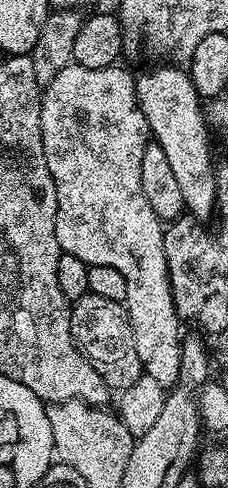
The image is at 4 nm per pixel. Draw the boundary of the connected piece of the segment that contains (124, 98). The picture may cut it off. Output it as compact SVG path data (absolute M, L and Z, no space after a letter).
M116 63L109 67L101 67L100 69L90 69L89 67L81 67L77 64L66 65L61 71L57 71L57 75L53 75L53 79L42 90L39 106L41 107L41 131L43 132L43 146L45 147L45 159L49 167L49 175L53 175L53 183L57 191L57 219L55 220L55 234L57 235L57 243L62 252L69 255L77 255L77 259L81 259L87 266L100 265L101 267L117 267L117 271L121 271L121 275L125 275L125 287L127 288L126 307L127 314L131 320L131 326L135 332L137 339L137 355L141 355L141 363L143 364L143 372L148 377L166 382L167 369L163 366L163 353L178 350L181 340L181 322L175 304L173 303L173 295L171 294L171 284L169 283L169 275L167 274L167 264L165 263L165 251L163 250L163 230L164 222L160 221L157 215L153 215L153 207L149 207L149 199L145 199L145 191L141 191L141 155L145 155L145 147L149 143L149 130L147 128L147 120L139 106L139 100L135 94L135 78L134 72L130 73L127 69L122 69L122 64Z

